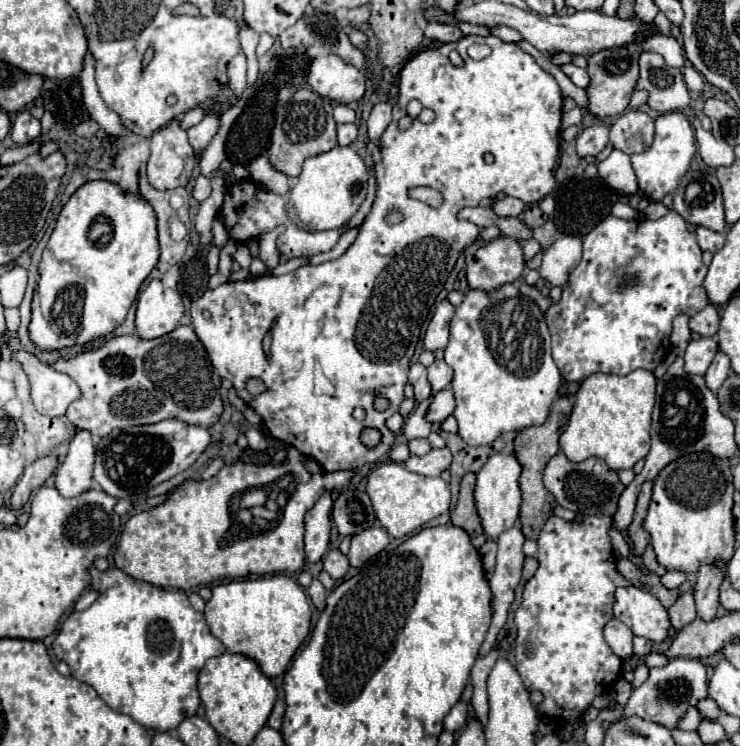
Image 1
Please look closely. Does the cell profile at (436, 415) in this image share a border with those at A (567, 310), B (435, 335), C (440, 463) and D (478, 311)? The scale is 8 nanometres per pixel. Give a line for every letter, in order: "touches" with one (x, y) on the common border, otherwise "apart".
A: apart
B: apart
C: apart
D: touches (454, 399)

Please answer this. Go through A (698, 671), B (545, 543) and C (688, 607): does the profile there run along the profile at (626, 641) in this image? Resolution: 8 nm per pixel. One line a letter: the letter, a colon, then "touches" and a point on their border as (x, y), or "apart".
A: apart
B: touches (608, 643)
C: apart

